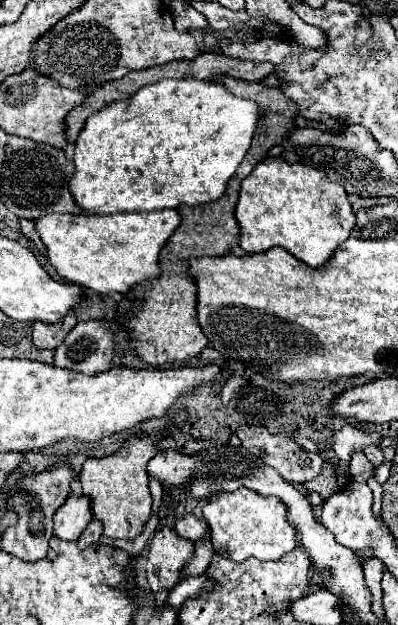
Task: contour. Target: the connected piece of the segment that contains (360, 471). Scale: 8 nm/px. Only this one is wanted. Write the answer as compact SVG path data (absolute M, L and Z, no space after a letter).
M353 451L353 455L351 455L351 473L357 473L361 477L365 477L367 473L373 473L373 465L369 463L369 459L365 457L363 451Z

